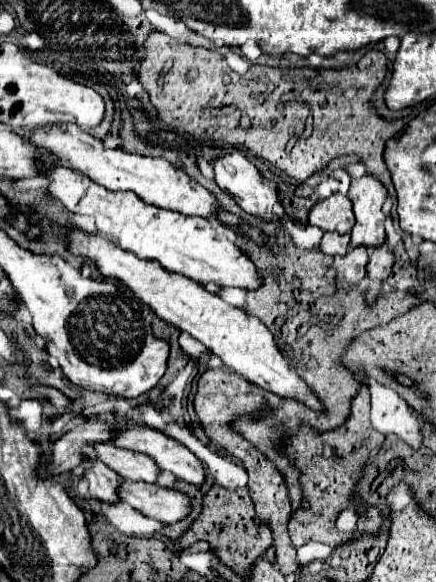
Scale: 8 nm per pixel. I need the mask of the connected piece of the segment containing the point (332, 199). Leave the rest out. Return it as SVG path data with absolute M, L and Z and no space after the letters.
M333 194L313 206L309 212L309 224L321 230L345 234L353 228L353 204L343 194Z

